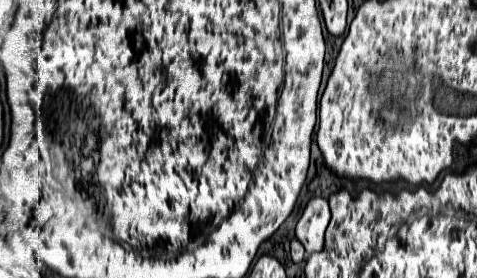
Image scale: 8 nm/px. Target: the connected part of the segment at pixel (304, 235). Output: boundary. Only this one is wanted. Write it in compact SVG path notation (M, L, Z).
M314 197L308 201L298 225L296 239L304 245L306 253L318 253L324 247L324 231L330 221L328 201L322 197Z

